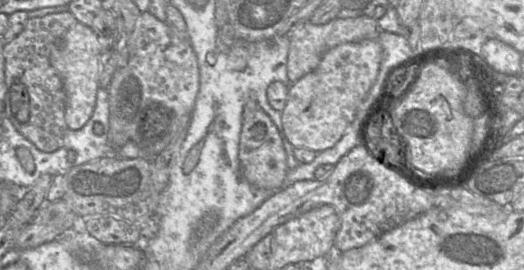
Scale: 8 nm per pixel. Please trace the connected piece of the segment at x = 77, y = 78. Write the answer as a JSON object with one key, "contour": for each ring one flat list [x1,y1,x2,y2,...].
{"contour":[[81,22,74,24,50,55,51,65,60,76,66,94,65,121,69,129,79,130,90,119,99,89,102,49,93,30]]}

